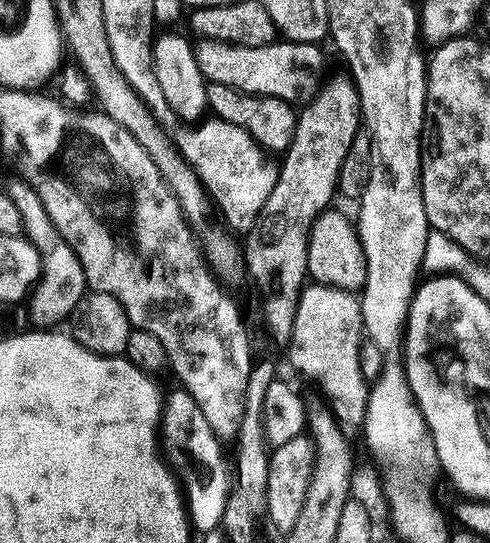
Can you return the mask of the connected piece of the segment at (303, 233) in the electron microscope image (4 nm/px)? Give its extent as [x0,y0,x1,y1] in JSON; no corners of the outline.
[245,73,364,345]

